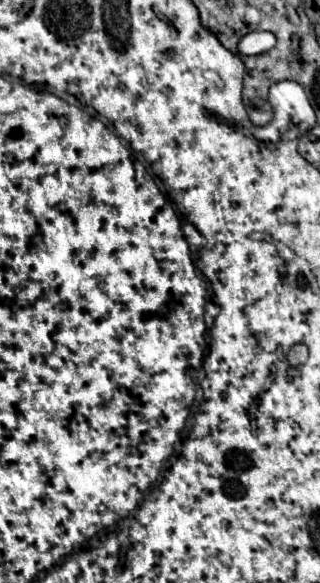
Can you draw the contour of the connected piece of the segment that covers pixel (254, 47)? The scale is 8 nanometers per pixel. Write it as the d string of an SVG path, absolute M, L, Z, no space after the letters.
M254 31L242 37L238 49L242 55L260 55L276 45L276 37L270 31Z

